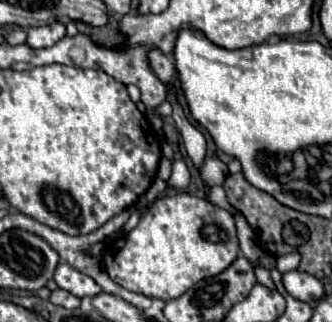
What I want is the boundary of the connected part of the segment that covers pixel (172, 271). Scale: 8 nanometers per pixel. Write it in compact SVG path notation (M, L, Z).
M177 192L155 200L139 224L107 248L103 268L119 286L167 302L185 294L199 280L223 272L237 254L233 214L205 198Z

